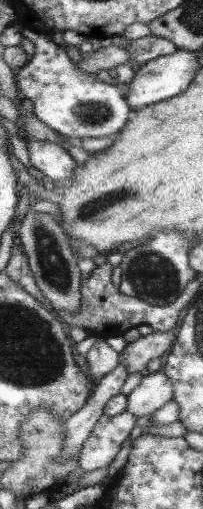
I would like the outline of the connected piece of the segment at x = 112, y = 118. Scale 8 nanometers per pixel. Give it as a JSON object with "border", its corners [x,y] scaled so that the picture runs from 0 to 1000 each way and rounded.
{"border":[[[123,57],[113,71],[167,84],[172,106],[148,120],[84,141],[84,157],[113,191],[167,202],[167,222],[236,244],[271,261],[340,269],[365,279],[404,271],[498,271],[532,267],[562,273],[586,265],[640,232],[635,206],[616,193],[552,165],[488,159],[453,145],[394,139],[355,124],[320,94],[276,88],[232,75],[217,61]]]}

